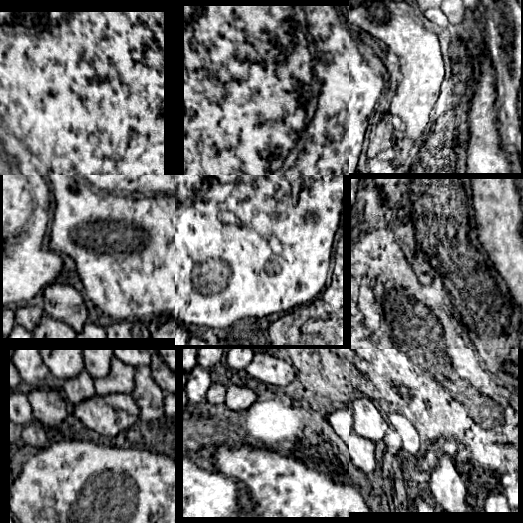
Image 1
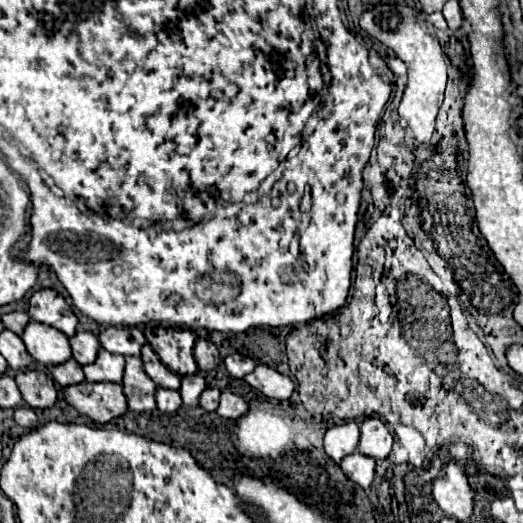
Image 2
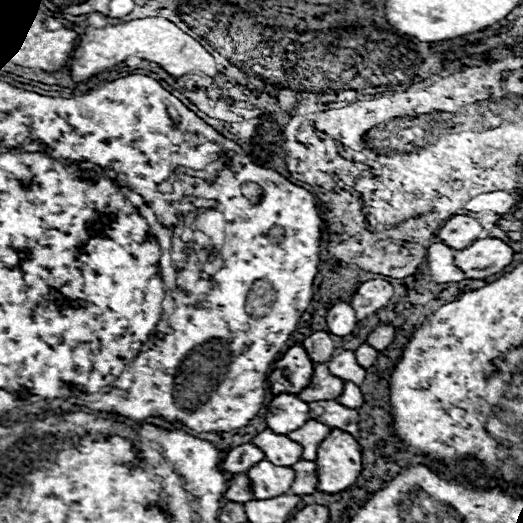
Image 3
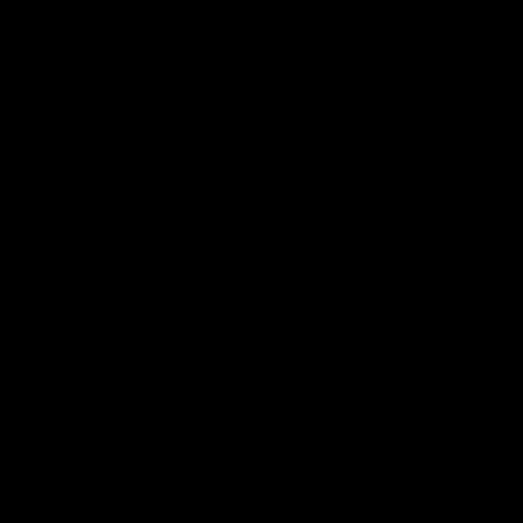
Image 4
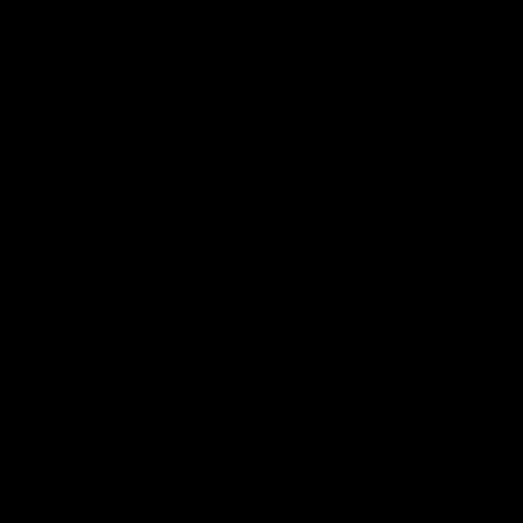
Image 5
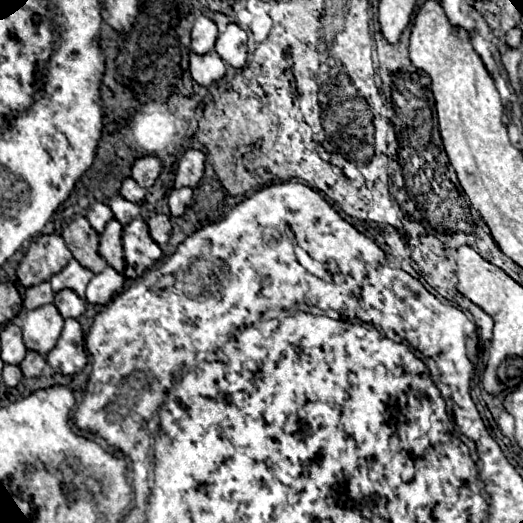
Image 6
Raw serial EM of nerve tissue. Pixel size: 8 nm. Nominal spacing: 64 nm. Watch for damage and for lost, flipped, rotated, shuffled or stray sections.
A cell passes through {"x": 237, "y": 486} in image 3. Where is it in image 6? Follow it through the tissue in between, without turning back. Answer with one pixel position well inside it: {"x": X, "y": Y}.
{"x": 31, "y": 365}

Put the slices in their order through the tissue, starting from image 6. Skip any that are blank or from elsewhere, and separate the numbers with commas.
6, 2, 1, 3

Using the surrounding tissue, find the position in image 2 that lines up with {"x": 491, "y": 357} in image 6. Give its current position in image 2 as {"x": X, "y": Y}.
{"x": 383, "y": 42}

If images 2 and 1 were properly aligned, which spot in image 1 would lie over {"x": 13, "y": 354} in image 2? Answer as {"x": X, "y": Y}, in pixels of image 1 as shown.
{"x": 28, "y": 363}

